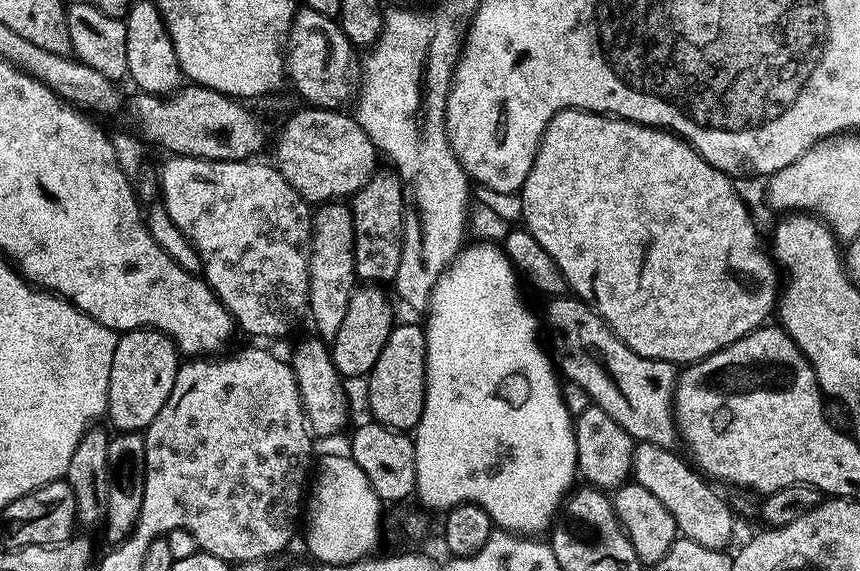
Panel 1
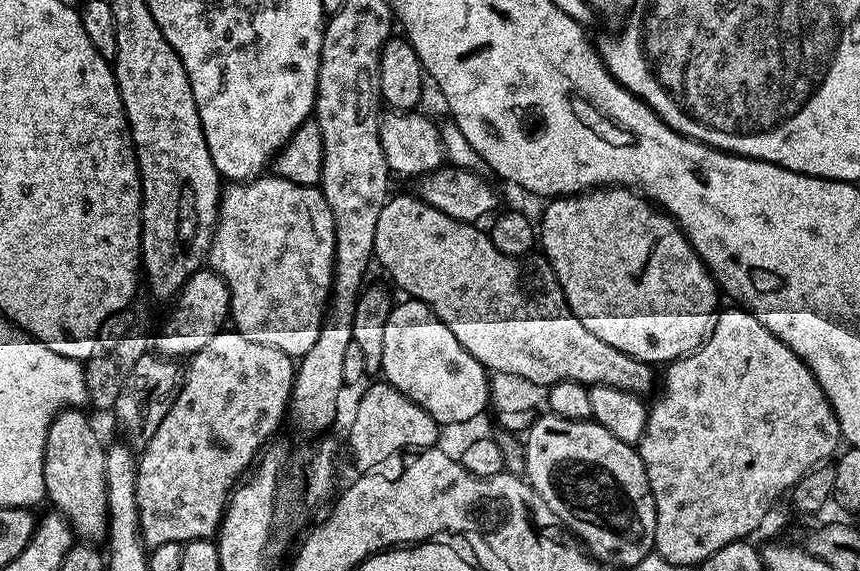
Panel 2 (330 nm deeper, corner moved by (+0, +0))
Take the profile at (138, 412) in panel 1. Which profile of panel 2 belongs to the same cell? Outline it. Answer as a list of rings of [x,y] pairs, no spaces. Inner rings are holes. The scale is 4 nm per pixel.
[[[201,270],[193,274],[180,287],[172,313],[164,320],[160,333],[155,333],[154,348],[161,356],[169,358],[191,358],[196,355],[216,332],[221,331],[223,322],[230,313],[230,294],[224,279],[211,270]]]

